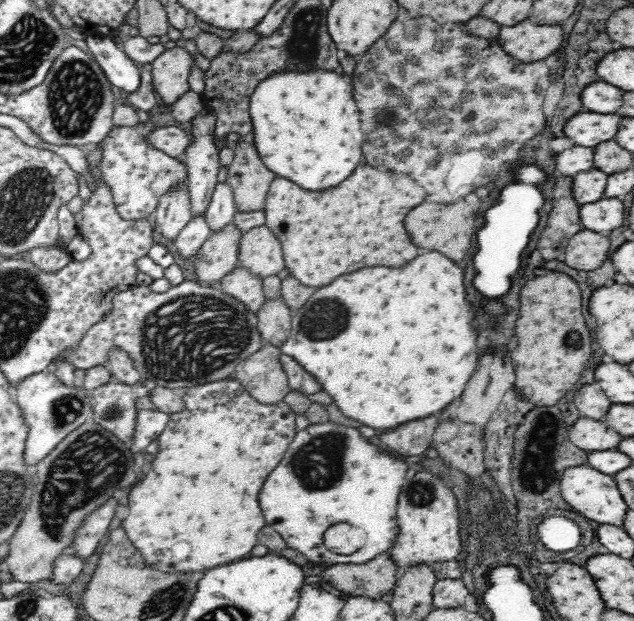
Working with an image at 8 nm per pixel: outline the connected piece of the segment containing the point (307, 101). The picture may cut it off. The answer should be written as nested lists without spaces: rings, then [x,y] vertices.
[[[288,71],[258,83],[250,97],[250,139],[276,177],[322,192],[345,181],[361,163],[363,135],[352,78],[332,71]]]

